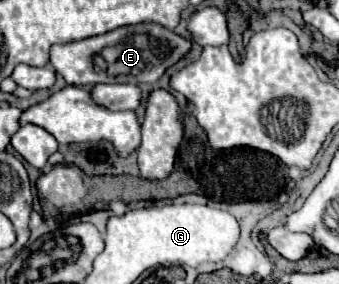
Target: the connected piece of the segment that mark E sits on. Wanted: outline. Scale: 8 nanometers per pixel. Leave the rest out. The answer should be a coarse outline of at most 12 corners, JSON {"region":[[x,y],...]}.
{"region":[[155,22],[53,46],[67,84],[157,82],[191,42]]}

